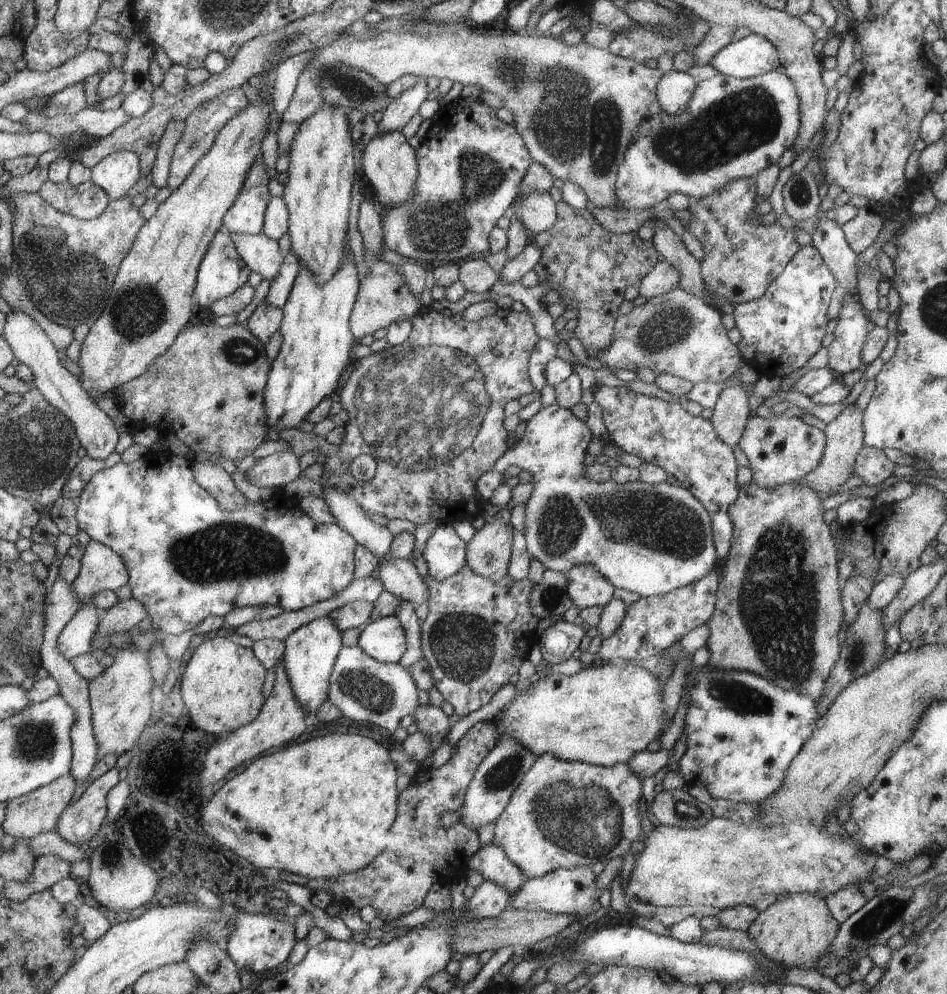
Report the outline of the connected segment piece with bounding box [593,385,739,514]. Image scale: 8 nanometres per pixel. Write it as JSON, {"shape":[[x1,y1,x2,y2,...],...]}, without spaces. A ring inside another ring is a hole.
{"shape":[[597,386,593,389,595,402,602,408,603,422,608,429,611,446,652,463,672,474,680,484,699,498,704,508,712,514,727,512,736,502,736,458,732,446,720,440,715,425,690,414,684,404,656,400,649,395,636,394,624,386]]}

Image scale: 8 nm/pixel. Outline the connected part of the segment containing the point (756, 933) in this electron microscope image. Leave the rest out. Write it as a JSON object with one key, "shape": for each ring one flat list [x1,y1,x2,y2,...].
{"shape":[[792,893,761,911,747,933,768,959,786,967,812,967,832,948,839,932,827,900,812,893]]}

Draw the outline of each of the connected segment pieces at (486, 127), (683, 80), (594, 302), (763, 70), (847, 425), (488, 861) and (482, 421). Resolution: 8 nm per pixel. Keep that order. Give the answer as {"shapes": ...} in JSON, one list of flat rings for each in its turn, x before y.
{"shapes":[[[459,97,434,114,430,130,415,150,419,164,415,199,380,209,388,249,412,260,457,264,462,258,471,258,488,250,488,234,495,230,496,220,520,196,524,175,534,162,519,130,500,122,496,111,480,99]],[[670,70,663,74,663,80,657,88,657,101,661,109,669,115,678,116,682,114,694,90,696,90,697,79,685,72]],[[564,201,557,202,556,206,556,224,550,230,533,234,530,239,530,243,540,248,542,252,542,258,533,270,538,274,540,283,550,284,560,294,561,303,567,309,578,310,578,325,573,330,573,336,582,342,589,359,598,358,600,350,606,350,611,346,610,342,614,340,614,322,618,316,618,308,624,300,624,290,630,284,642,281,654,270,658,264,658,250,652,241,642,242,637,232,618,234,608,231,587,208,584,210,572,208]],[[754,33,727,44,712,60,720,74,737,79,762,76,778,68,776,46,767,37]],[[855,403,844,408,837,418,828,423,824,428,824,434,827,438,826,448,822,455,820,464,808,473,798,484,810,486,822,497,822,494,832,496,836,494,837,489,844,485,848,478,855,475,855,464,860,451,863,450,863,436,866,434,866,429,863,425,863,409,858,408]],[[490,843,482,852,471,856,467,868,480,874,485,881,503,885,511,894,520,892,520,888,528,882,527,876,511,861,507,851]],[[424,308,418,315,412,318,412,332,410,336,401,344,393,345,389,349,384,349,379,353,371,353,366,358,357,359,356,364,350,369,348,376,345,377,344,386,339,392,339,402,343,408,347,410,349,420,345,426,346,432,342,442,338,446,338,452,330,456,324,456,323,468,324,474,320,478,319,483,322,486,336,486,340,490,344,490,356,499,356,504,364,509,371,519,378,526,386,527,391,520,404,519,411,523,427,524,433,521,452,522,461,515,471,515,476,511,483,501,478,497,478,478,485,472,490,472,491,468,508,450,508,432,504,425,504,404,519,399,524,394,533,394,536,390,532,386,533,381,528,380,528,358,530,354,534,354,538,342,538,334,534,330,534,322,530,318,528,311,514,311,513,309,499,310,492,316,487,316,478,320,478,322,468,322,460,318,460,320,452,320,450,316,444,316,440,312,432,308]]]}

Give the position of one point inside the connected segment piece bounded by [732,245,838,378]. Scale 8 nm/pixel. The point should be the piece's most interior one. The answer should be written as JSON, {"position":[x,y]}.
{"position":[780,332]}

